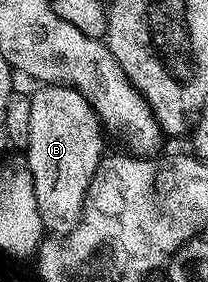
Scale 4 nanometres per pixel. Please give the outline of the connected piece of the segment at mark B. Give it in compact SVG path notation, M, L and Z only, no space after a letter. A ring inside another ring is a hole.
M45 84L41 90L32 91L31 104L31 136L27 161L31 168L31 180L35 184L35 200L39 203L39 216L43 216L46 231L53 236L68 236L81 223L81 215L85 212L85 200L89 197L89 185L101 163L101 119L93 110L93 105L71 85Z

